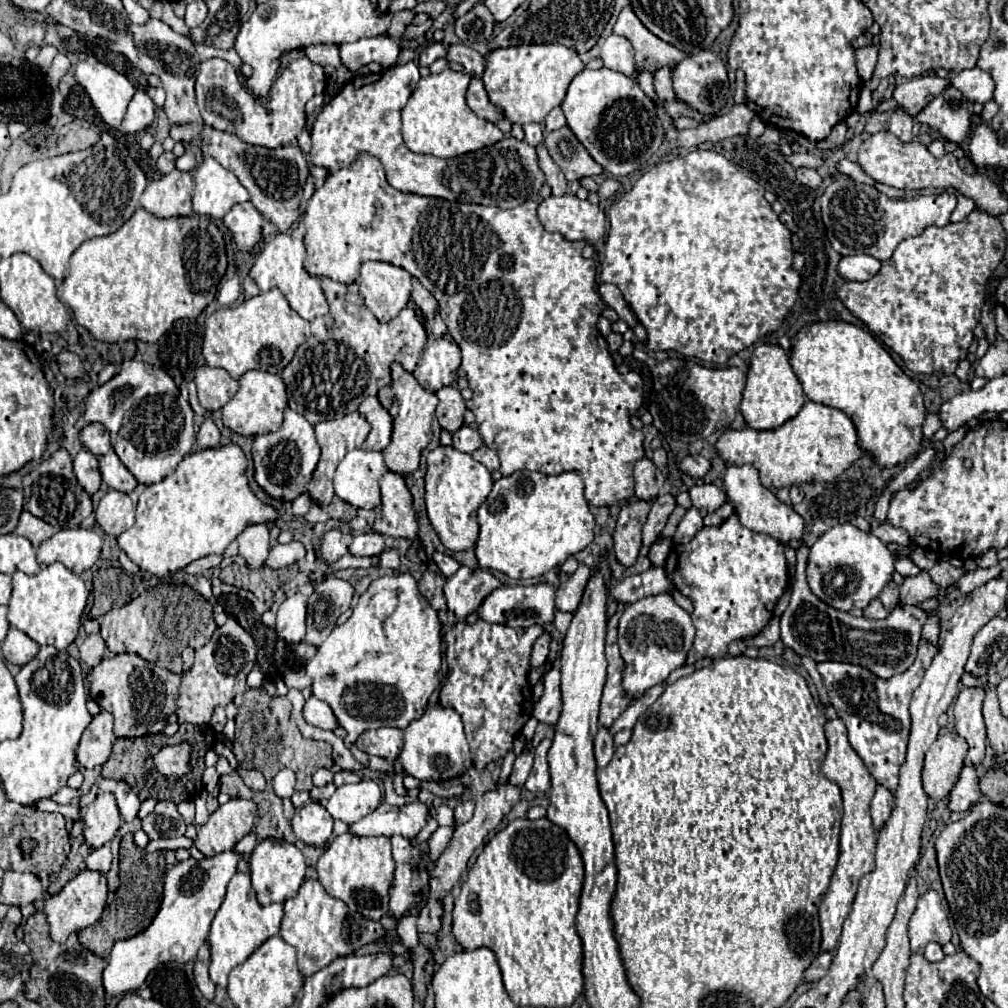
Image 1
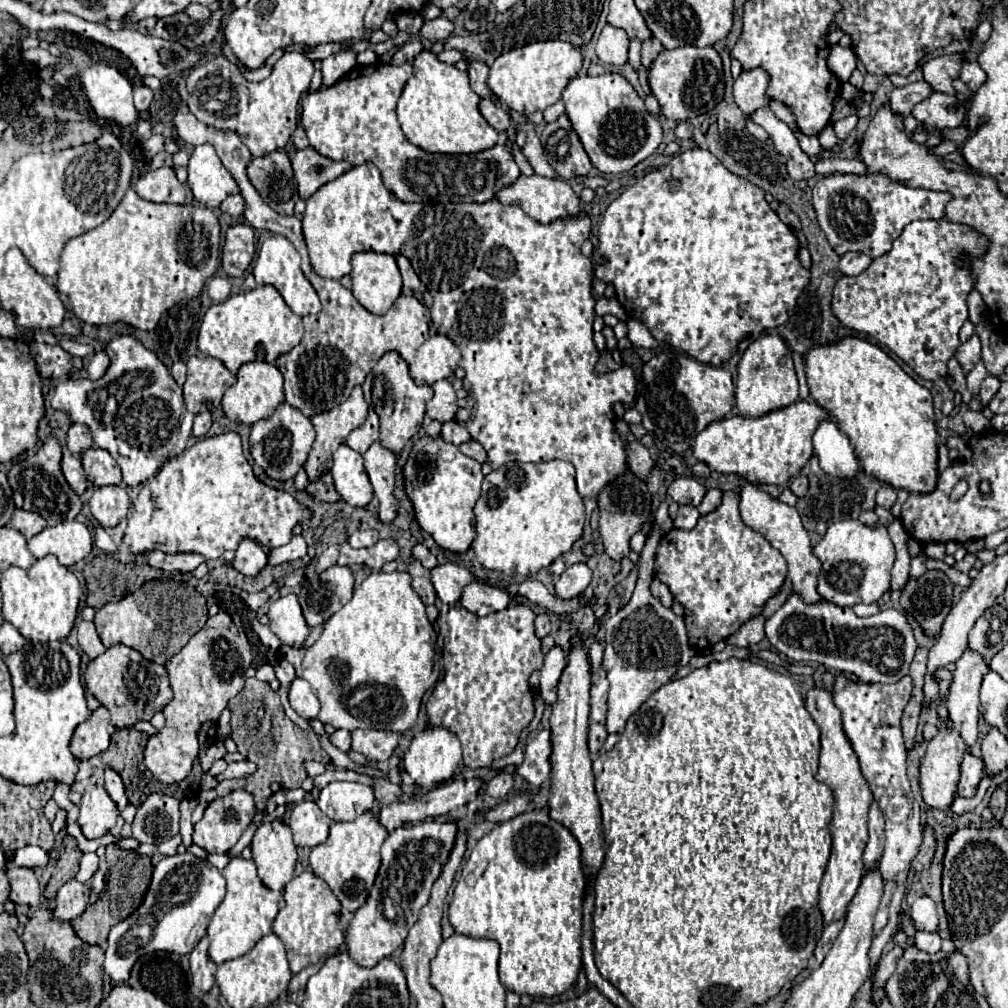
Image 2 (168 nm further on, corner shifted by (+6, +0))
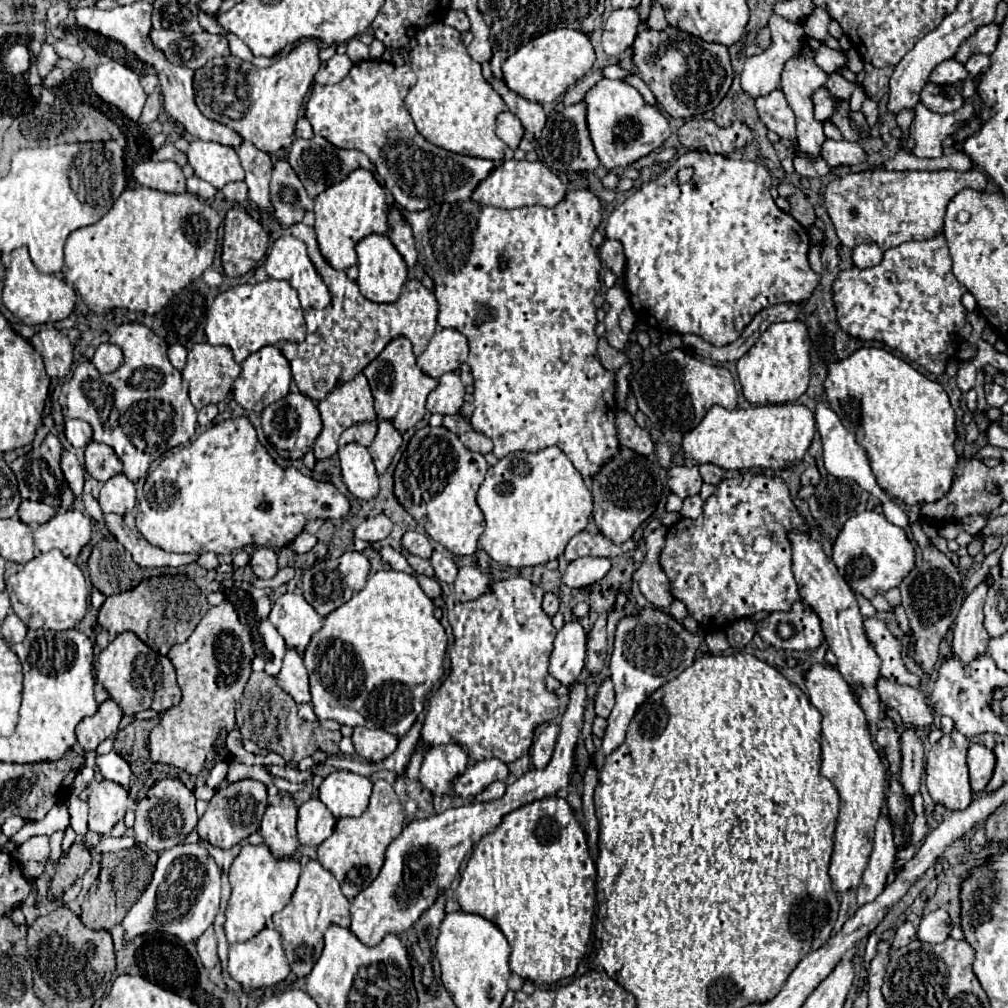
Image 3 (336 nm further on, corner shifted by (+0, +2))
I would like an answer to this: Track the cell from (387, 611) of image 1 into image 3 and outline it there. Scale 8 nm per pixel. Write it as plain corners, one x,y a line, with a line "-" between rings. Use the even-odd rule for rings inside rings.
381,569
367,579
367,585
357,595
329,613
323,621
323,627
313,635
305,649
313,711
319,721
335,719
349,727
363,725
369,729
385,729
401,739
423,711
431,687
443,677
447,635
433,611
433,601
425,595
413,575

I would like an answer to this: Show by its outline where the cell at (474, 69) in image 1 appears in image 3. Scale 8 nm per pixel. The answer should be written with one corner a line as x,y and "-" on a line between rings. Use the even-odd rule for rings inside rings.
491,77
487,79
489,85
493,85
493,89
497,89
497,93
501,95
501,99
505,101
505,105
509,107
509,111
519,117
519,121
523,123
525,131
531,133
535,139
539,139
543,127
545,127
545,113
543,113
543,107
539,103
533,103
533,101
527,101
523,97
519,97
517,93
513,93
501,79
497,77

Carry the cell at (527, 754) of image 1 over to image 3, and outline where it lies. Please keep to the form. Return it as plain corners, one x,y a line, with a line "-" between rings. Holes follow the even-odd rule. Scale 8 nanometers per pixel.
495,781
495,783
491,783
477,799
479,799
479,801
495,801
495,799
499,799
499,797
505,793
505,789
507,789
507,785
505,785
503,781

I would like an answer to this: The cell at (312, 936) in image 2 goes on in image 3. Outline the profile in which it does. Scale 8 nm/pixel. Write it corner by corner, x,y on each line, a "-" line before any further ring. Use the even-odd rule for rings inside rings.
309,861
299,877
299,885
291,897
291,903
273,915
273,925
281,933
285,955
289,959
291,971
303,979
313,969
315,961
323,949
323,933
329,925
349,927
349,901
341,893
337,879
323,869
317,861

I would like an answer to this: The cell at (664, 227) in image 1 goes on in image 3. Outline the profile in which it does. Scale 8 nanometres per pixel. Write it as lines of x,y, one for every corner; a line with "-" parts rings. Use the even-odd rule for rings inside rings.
689,151
677,157
663,175
617,205
607,221
605,237
619,239
623,245
627,257
625,291
637,319
663,333
695,333
707,343
723,347
739,339
761,309
779,303
805,303
821,281
809,269
809,235
775,205
769,189
767,169
753,161
-
681,167
693,167
695,173
689,183
675,185
673,177

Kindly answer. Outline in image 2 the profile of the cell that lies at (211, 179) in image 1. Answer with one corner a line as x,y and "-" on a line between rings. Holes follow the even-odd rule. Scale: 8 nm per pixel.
197,145
189,157
189,187
195,199
207,207
219,207
227,195
239,193
235,179
225,169
211,145

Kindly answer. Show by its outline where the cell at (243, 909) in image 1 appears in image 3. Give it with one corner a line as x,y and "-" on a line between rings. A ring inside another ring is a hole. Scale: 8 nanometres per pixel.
243,843
241,853
233,861
229,869
231,881
231,897
225,909
225,935
227,943
245,943
253,939
261,929
265,929
265,921
269,925
271,917
281,911
293,897
297,889
297,879
301,873
301,865
297,859
293,861
275,861
265,845
249,845

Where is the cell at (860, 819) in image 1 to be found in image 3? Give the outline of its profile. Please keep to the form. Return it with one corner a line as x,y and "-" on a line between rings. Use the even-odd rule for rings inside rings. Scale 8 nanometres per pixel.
811,665
811,669
805,673
805,685
811,705
817,707
823,715
821,775
835,785
841,797
841,809
835,829
835,849
829,867
833,891
841,895
849,889
857,889
857,885
861,883
861,873
869,861
875,821
885,803
885,765
871,739
865,713
857,705
857,697
853,695
849,683
841,677
841,673
829,665

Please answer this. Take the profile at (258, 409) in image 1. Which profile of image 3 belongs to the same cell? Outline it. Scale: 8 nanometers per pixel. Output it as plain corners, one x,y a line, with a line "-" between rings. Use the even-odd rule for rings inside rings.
269,345
259,349
257,353
249,355
243,363
241,363
241,375
233,385
233,399
245,409
245,411
255,411
261,413
265,407
273,405
275,401
279,401
281,397
285,397
291,389
291,367
287,363
287,359
283,357
283,353
279,351
279,347

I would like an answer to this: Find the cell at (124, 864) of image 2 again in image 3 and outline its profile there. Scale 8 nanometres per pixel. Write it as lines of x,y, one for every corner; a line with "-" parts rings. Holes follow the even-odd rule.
131,847
123,851
102,854
101,873
95,887
89,891
89,897
83,901
81,921
89,929
105,929
111,931
122,922
133,903
147,889
153,875
153,863
141,847
-
105,869
105,871
103,871

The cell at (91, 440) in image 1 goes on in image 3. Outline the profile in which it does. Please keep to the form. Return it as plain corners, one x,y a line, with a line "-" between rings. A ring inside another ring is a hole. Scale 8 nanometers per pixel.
69,419
65,423
65,437
73,447
87,447
87,443
93,439
93,431
89,423
81,419

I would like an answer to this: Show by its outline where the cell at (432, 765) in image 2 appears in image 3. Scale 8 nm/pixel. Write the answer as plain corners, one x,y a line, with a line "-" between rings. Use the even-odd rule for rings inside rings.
457,743
427,747
421,763
419,781
431,793
453,795
453,779
465,771
467,761
469,759
465,749

